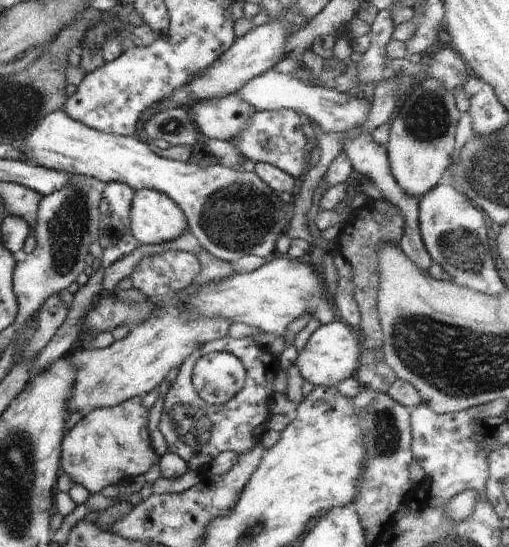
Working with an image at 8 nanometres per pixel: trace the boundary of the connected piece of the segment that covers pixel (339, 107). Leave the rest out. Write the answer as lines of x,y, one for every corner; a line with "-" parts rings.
269,69
251,81
245,81
241,89
235,93
241,97
245,103
249,103
254,110
293,110
303,113
309,119
315,121
323,132
341,133
341,131
351,131
361,127
369,119
369,101
367,98
353,97
347,93
339,93
337,89
329,89
320,86
313,87
303,80
293,76
292,73
284,74

